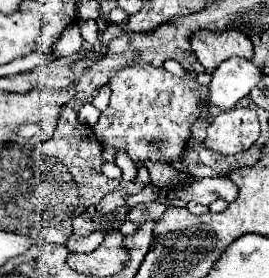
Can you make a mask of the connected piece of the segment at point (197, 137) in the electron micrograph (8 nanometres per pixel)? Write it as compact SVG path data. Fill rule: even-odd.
M195 122L193 140L185 148L183 160L173 164L177 170L189 172L193 176L193 180L201 180L207 176L223 176L223 172L229 170L229 164L233 164L231 162L233 158L209 150L203 144L203 138L205 138L205 126L203 126L203 122Z

